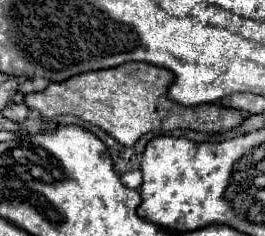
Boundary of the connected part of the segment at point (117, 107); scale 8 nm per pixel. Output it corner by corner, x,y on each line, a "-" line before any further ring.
127,62
123,66
115,66
109,70
95,70
95,72
85,72
79,74
67,82
51,82
43,92
33,92
25,96
25,102
29,108
37,110
43,118
57,118
57,116
77,116
105,132
109,132
119,144
123,146
133,146
143,134
151,130
199,130
205,134
215,134
215,132
225,132
233,130
243,122
243,112
231,110
225,106
199,106
199,108
187,108
181,106
173,100
167,98
167,90
173,84
175,76
169,70
163,70
159,66
151,66
145,62

